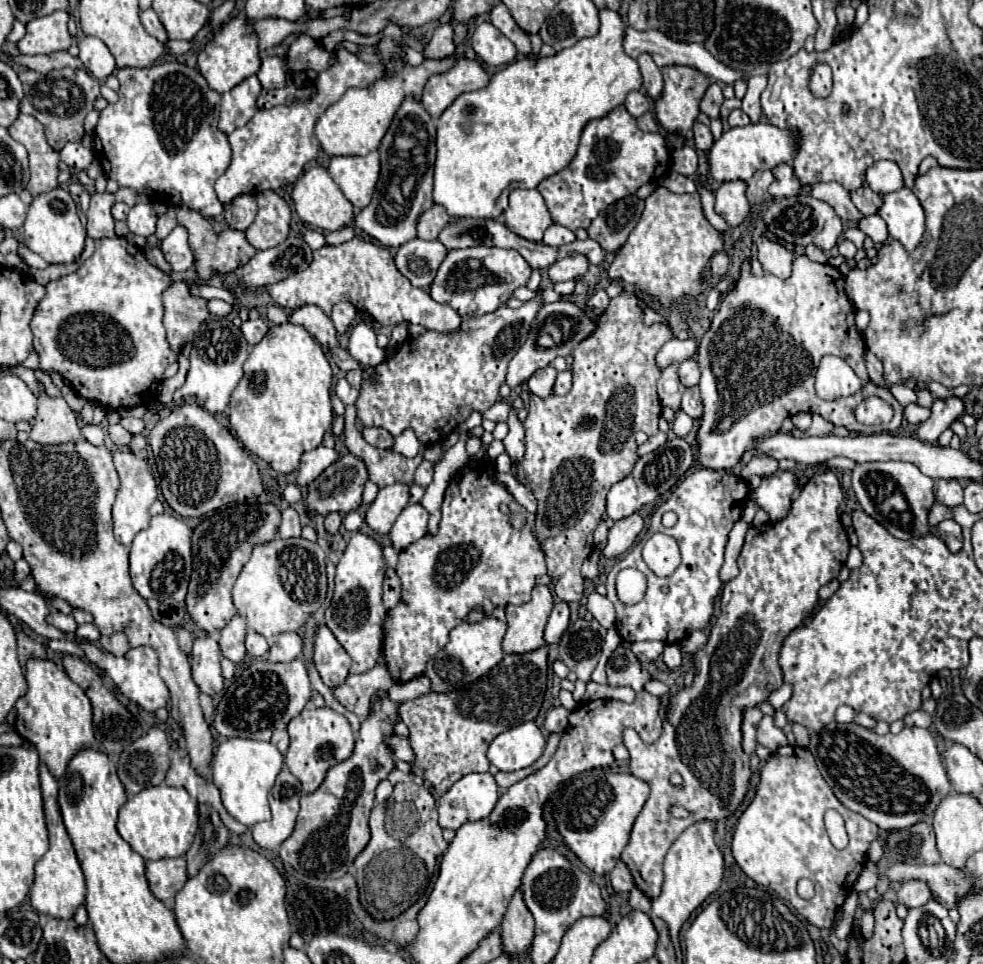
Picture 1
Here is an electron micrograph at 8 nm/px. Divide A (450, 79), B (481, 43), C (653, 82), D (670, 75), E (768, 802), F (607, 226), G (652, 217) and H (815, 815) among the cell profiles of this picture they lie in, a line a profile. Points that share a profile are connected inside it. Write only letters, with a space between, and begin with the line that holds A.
A
B
C
D
E H
F
G

